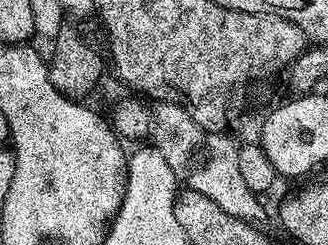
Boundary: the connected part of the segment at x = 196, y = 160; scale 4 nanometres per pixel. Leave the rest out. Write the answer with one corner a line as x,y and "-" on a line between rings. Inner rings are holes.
161,102
158,103
157,109
154,111
151,124
153,145
156,150
161,152
161,156
165,156
169,168
173,168
173,176
176,182
188,190
201,192
201,196
209,196
209,200
213,200
213,204
217,204
217,208
221,208
221,212
229,212
229,216
233,216
242,222
248,222
251,226
262,227
262,222
267,218
267,210
259,203
262,202
260,195
254,194
245,185
245,179
241,176
237,160
239,146
237,142
227,137
226,133
218,134
201,128
201,124
197,124
197,120
193,120
193,116
189,116
189,112
185,112
185,108
181,108
177,104

